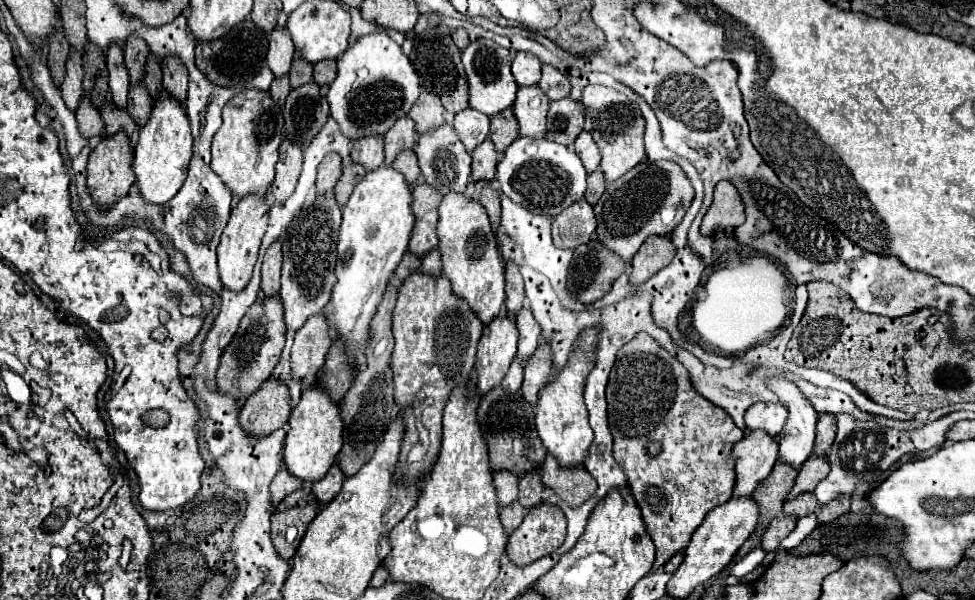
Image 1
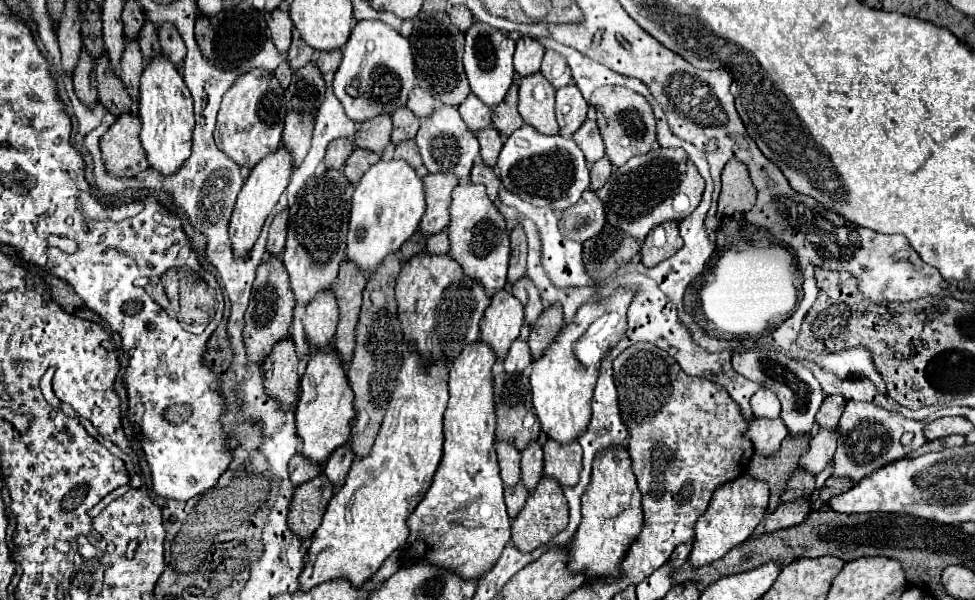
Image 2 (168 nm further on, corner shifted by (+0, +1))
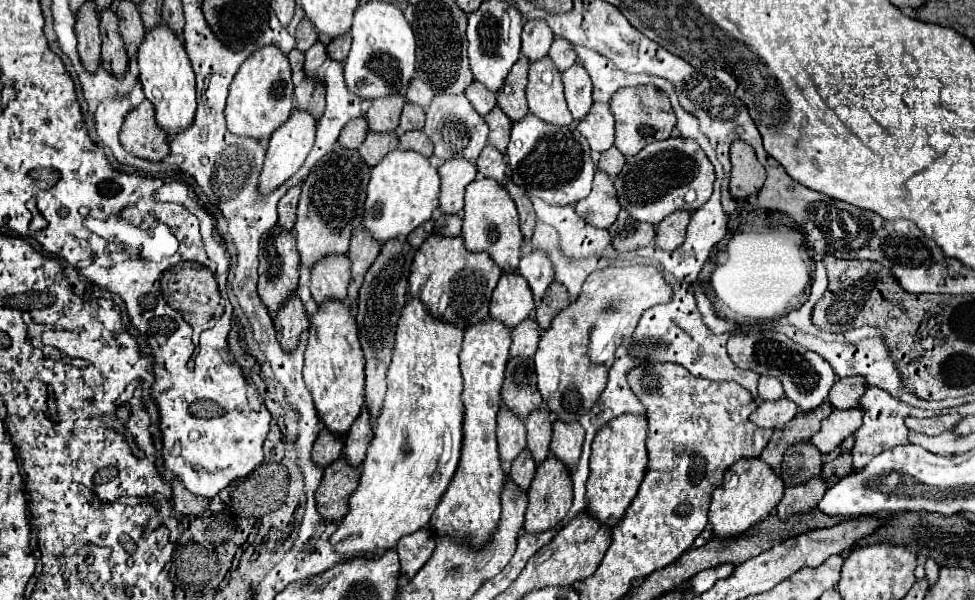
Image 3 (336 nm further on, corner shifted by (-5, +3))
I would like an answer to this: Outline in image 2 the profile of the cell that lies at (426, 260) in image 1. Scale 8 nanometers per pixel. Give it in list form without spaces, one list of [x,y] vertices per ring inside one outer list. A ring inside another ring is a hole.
[[[442,230],[442,232],[436,232],[432,236],[428,236],[428,242],[426,242],[426,250],[430,254],[446,254],[450,250],[450,242],[448,242],[448,232]]]

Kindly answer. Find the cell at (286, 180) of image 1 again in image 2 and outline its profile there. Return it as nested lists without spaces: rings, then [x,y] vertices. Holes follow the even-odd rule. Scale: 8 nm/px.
[[[290,110],[286,114],[286,124],[282,132],[282,142],[292,150],[294,154],[294,168],[300,166],[304,160],[310,140],[312,140],[312,130],[314,130],[314,118],[304,112],[294,112]]]

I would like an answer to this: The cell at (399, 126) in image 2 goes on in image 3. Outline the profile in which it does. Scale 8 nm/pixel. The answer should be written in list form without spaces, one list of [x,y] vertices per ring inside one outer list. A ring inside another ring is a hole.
[[[407,102],[403,112],[401,112],[401,124],[399,130],[401,132],[409,132],[409,130],[421,130],[425,124],[425,110],[417,104]]]

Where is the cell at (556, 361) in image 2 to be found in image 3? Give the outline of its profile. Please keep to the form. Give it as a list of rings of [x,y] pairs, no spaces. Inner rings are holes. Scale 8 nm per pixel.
[[[609,266],[605,270],[593,272],[585,280],[579,298],[555,316],[549,330],[541,332],[539,350],[533,358],[539,380],[537,382],[539,392],[543,396],[545,406],[551,410],[551,414],[555,414],[557,420],[565,424],[577,422],[581,414],[589,412],[593,404],[597,404],[597,398],[605,390],[609,368],[605,364],[593,364],[589,360],[589,348],[587,348],[589,332],[593,328],[597,312],[611,306],[615,308],[625,306],[627,324],[637,324],[647,308],[669,302],[669,298],[671,298],[671,288],[663,280],[663,274],[653,266],[629,266],[629,268]]]

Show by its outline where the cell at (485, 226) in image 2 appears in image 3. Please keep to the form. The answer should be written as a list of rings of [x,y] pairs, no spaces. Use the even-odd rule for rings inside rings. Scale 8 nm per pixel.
[[[477,178],[467,186],[461,236],[463,236],[467,250],[487,252],[491,256],[491,260],[501,268],[503,274],[517,270],[519,260],[521,260],[523,236],[519,230],[519,218],[517,218],[513,200],[499,182],[495,182],[491,178]]]

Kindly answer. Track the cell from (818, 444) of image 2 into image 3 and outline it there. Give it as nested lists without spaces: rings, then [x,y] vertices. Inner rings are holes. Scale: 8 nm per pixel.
[[[859,408],[851,410],[833,410],[827,420],[823,420],[821,430],[811,438],[811,444],[819,448],[821,454],[833,452],[845,438],[857,432],[861,426],[863,412]]]

